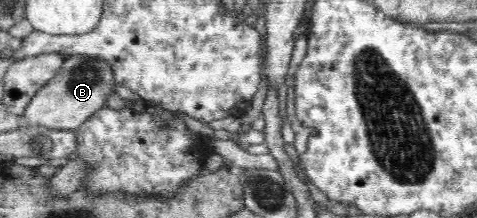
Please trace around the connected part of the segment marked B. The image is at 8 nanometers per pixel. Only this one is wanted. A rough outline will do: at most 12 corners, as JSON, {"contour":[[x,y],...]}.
{"contour":[[85,55],[22,113],[31,125],[77,129],[115,93],[113,68]]}

